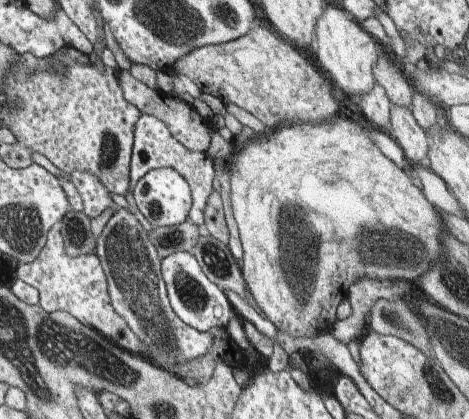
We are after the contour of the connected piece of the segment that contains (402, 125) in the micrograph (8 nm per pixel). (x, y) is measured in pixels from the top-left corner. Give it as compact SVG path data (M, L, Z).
M391 104L388 133L402 147L406 158L414 166L430 167L427 133L414 118L410 107Z

